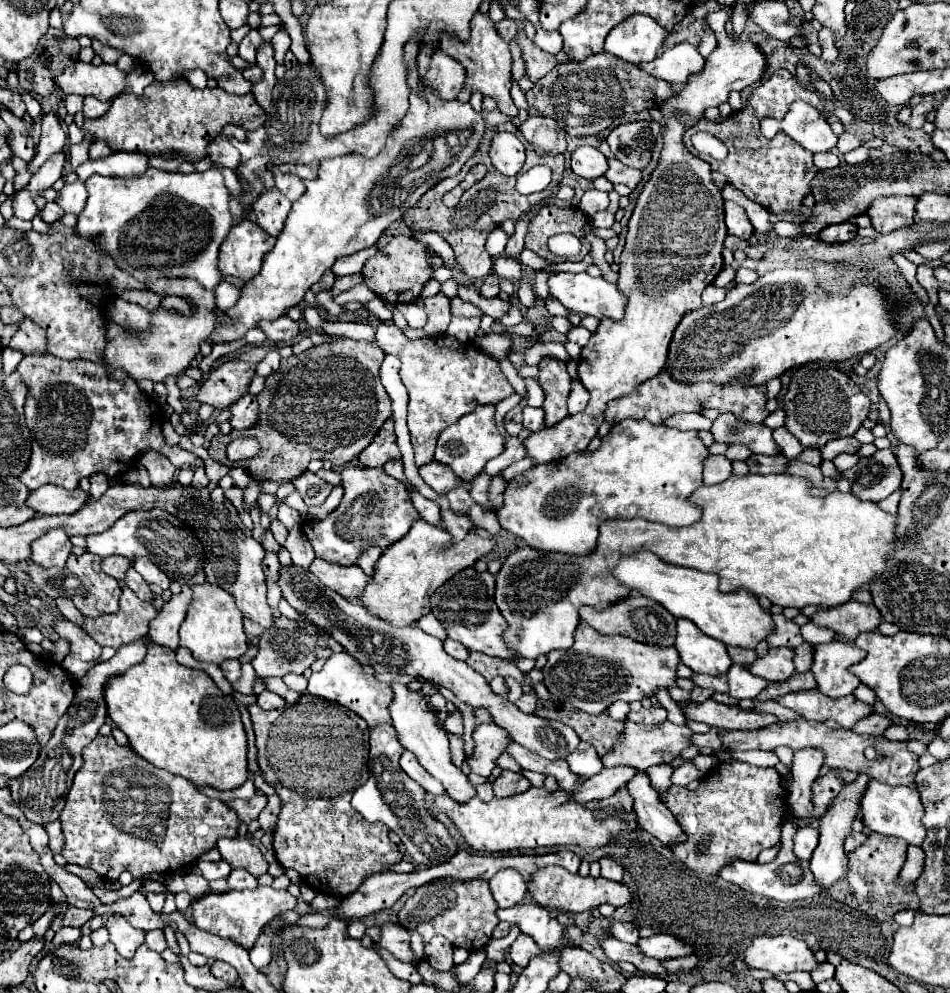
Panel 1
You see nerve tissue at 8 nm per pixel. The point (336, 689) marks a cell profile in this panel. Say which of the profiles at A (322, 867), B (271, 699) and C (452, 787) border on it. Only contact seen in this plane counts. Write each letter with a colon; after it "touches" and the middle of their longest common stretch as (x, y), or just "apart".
A: touches (343, 706)
B: apart
C: touches (390, 704)

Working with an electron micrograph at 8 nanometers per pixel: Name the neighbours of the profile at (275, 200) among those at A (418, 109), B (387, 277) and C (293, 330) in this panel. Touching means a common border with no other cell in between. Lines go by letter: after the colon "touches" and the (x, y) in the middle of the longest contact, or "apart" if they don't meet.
A: touches (285, 219)
B: apart
C: apart

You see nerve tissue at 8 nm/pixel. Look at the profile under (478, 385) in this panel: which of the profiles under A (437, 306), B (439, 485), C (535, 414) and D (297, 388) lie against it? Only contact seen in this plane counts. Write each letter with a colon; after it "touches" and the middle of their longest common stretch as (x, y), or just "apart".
A: touches (435, 336)
B: touches (426, 464)
C: apart
D: touches (379, 347)

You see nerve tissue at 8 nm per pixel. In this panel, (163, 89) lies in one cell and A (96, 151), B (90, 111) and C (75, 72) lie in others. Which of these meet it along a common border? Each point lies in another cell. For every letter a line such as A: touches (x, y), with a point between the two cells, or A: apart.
A: touches (107, 143)
B: touches (101, 115)
C: touches (116, 94)

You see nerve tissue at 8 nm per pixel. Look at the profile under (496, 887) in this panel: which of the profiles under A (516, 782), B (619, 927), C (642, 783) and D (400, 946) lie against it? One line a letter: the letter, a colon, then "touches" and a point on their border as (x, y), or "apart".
A: apart
B: apart
C: apart
D: apart

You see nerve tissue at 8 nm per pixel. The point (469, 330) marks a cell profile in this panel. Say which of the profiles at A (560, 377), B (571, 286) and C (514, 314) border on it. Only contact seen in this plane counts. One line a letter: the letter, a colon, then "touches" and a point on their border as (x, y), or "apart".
A: apart
B: apart
C: apart

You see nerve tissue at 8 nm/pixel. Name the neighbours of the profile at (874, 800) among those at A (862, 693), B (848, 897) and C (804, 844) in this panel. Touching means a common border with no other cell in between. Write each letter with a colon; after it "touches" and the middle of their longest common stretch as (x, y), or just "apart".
A: apart
B: touches (889, 835)
C: apart

